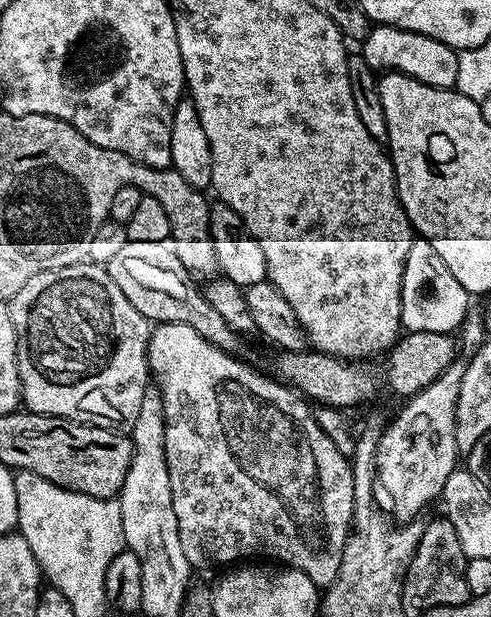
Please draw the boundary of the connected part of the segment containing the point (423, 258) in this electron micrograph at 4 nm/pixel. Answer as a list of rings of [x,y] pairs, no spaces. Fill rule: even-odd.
[[[414,236],[411,251],[407,251],[407,263],[403,267],[403,283],[401,284],[401,328],[410,333],[419,331],[439,331],[456,334],[465,316],[471,312],[471,295],[447,271],[447,263],[439,259],[435,247],[425,237]]]

